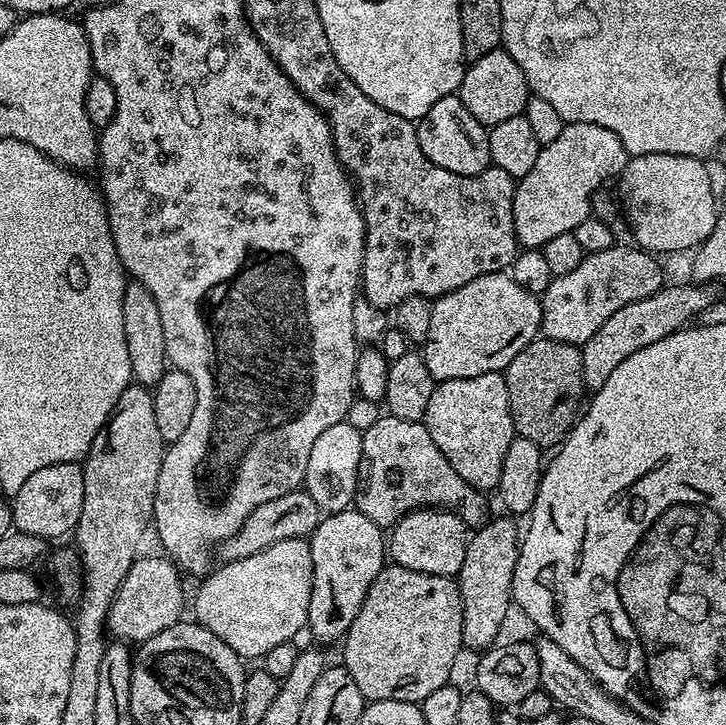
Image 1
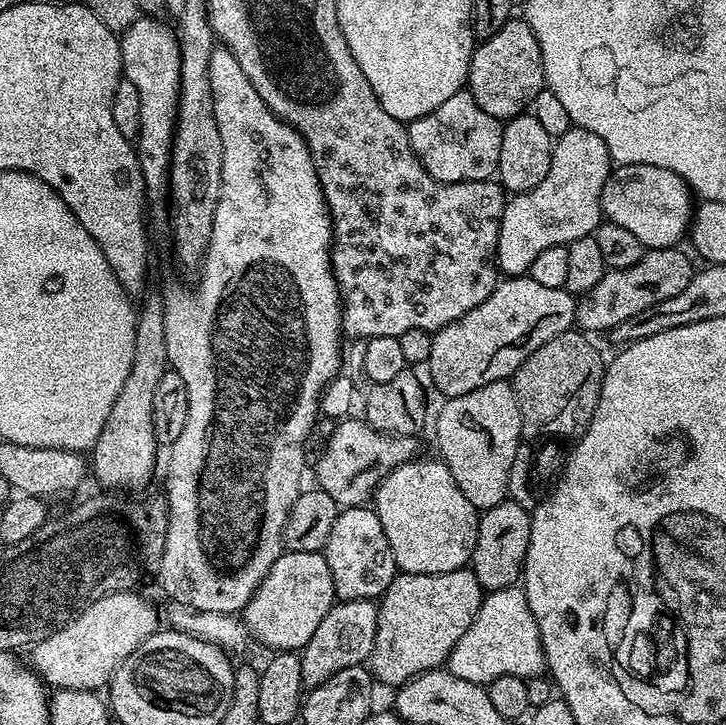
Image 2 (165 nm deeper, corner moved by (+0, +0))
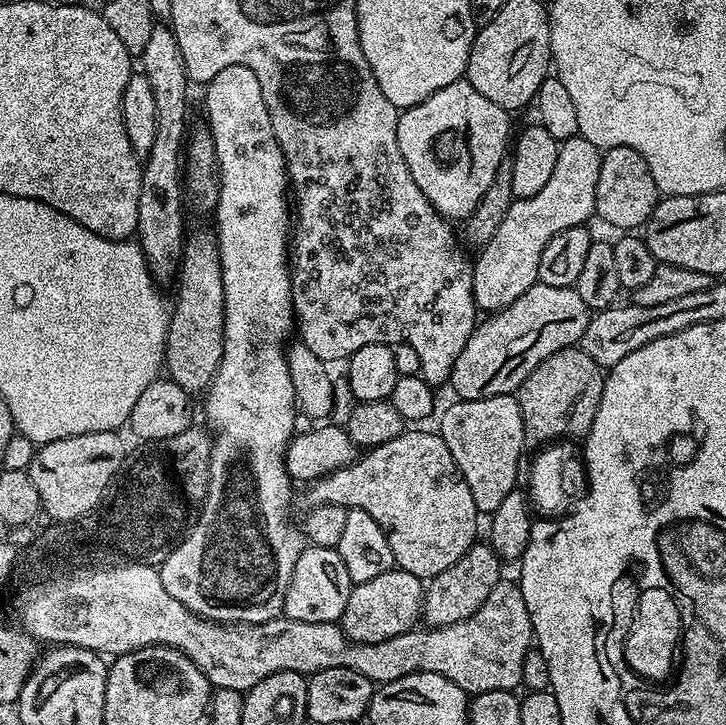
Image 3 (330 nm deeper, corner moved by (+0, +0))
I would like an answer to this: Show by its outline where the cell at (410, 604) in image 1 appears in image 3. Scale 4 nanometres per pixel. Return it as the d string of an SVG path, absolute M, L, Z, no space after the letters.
M477 542L472 545L450 570L442 570L442 574L433 576L427 581L424 590L424 607L422 609L422 620L425 625L433 628L445 628L454 622L462 622L470 618L490 598L490 590L494 590L496 584L501 583L500 567L502 561L500 556L487 542Z

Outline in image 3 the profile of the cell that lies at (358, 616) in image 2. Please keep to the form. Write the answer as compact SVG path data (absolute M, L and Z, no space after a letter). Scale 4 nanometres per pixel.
M399 570L378 574L378 578L370 578L370 582L353 584L350 598L346 598L346 610L338 621L344 636L353 644L369 644L386 642L386 638L413 631L424 607L425 587L425 581Z

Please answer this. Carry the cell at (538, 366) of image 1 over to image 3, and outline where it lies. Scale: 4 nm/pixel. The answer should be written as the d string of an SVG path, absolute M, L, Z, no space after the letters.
M579 346L550 354L518 390L525 441L529 445L544 446L565 438L587 437L594 414L598 414L605 375L605 369Z

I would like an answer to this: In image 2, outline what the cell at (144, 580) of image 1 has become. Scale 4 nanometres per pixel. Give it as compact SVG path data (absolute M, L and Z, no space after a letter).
M139 591L111 592L102 598L98 598L82 614L78 614L66 626L62 626L54 634L50 634L47 640L40 640L31 645L32 661L30 667L41 680L47 682L53 689L83 688L85 690L100 690L111 681L112 675L161 627L160 620L156 617L156 608L144 596L139 596Z

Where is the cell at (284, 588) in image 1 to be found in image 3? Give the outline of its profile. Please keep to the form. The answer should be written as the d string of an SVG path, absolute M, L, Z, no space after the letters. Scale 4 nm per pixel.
M305 547L294 566L294 572L290 574L288 589L284 594L283 615L289 620L297 620L298 622L335 624L346 610L346 598L350 598L352 585L350 574L346 574L346 566L334 548Z

